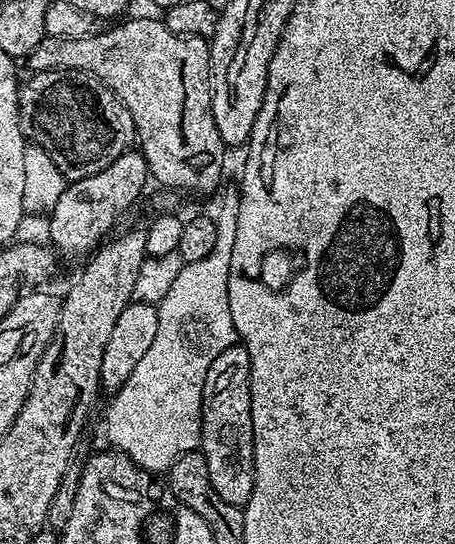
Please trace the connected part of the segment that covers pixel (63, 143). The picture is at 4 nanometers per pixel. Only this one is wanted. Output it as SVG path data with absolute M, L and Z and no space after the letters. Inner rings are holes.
M36 72L29 78L31 80L27 84L25 81L18 89L18 125L22 127L22 135L26 137L31 145L40 147L48 153L52 158L52 162L60 170L60 174L66 177L67 181L73 182L80 178L88 178L92 174L112 166L112 162L116 162L116 158L120 158L124 153L131 151L135 147L136 133L132 122L132 114L126 109L124 102L120 102L120 98L112 89L104 86L89 72Z

